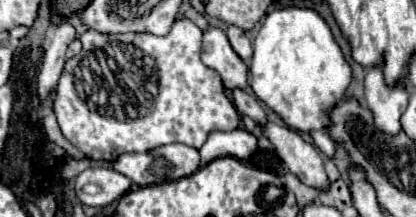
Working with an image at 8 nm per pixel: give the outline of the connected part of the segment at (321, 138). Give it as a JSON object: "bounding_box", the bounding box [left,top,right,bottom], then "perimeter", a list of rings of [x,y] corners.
{"bounding_box":[310,130,334,158],"perimeter":[[[322,130],[310,132],[310,138],[312,138],[312,142],[314,142],[326,156],[330,156],[330,158],[334,156],[334,144],[332,144],[328,132],[322,132]]]}

